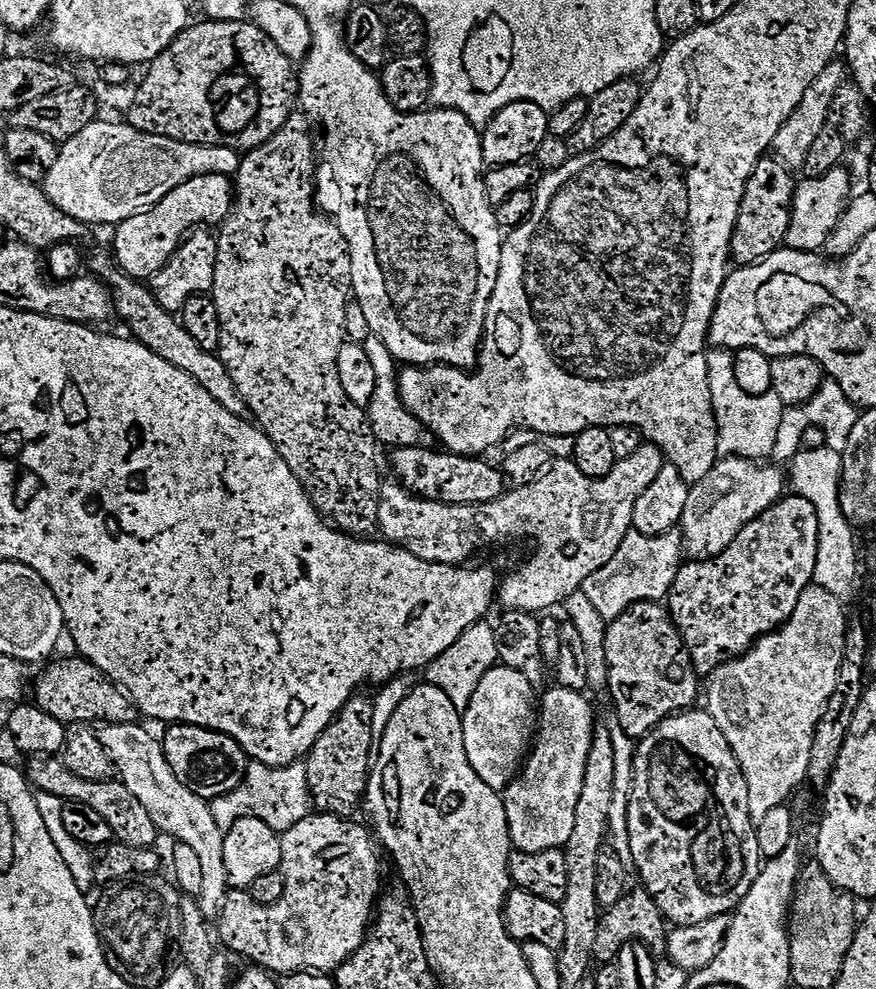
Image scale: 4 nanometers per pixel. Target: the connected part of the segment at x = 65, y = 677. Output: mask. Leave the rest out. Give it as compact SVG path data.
M53 659L47 665L49 668L37 680L35 677L34 703L37 708L46 710L46 714L58 718L65 726L78 723L92 724L93 722L134 724L141 719L140 709L133 704L128 693L119 684L109 680L105 672L98 670L98 666L94 666L89 660L75 659Z

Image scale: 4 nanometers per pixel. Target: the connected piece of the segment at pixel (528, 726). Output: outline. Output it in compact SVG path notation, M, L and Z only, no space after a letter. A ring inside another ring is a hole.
M495 666L478 683L474 694L467 701L462 712L464 721L464 741L466 742L466 758L470 758L470 766L474 766L474 774L486 782L495 792L503 793L512 785L525 763L526 757L534 743L538 727L538 692L532 683L518 670L510 670L503 666Z

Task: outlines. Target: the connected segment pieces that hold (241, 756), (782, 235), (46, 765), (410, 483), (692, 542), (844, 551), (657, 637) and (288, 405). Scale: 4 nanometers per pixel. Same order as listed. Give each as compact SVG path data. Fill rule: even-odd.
M174 724L167 731L162 736L165 758L179 782L198 798L209 802L220 799L244 782L250 761L234 738L197 724Z
M762 158L752 171L752 176L744 187L736 229L732 235L730 256L737 265L757 264L770 254L780 251L785 243L791 220L792 200L798 185L796 180L792 181L792 176L793 173L775 158Z
M34 756L27 763L26 779L36 792L50 794L60 802L73 800L82 802L82 806L90 806L90 810L95 810L106 821L106 826L110 826L113 837L121 844L139 848L157 847L158 829L153 819L150 818L149 811L134 798L127 786L122 784L119 779L90 782L71 772L65 766L63 759L56 756Z
M432 446L417 448L393 448L390 456L392 456L392 472L397 481L403 484L409 492L413 492L415 496L421 496L427 500L434 502L442 502L443 504L489 504L504 495L506 491L506 477L499 467L496 468L492 464L487 464L487 459L477 458L475 456L457 456L455 452L447 450L439 450L435 452Z
M735 458L717 459L715 467L702 482L689 487L689 500L679 527L684 535L684 548L692 558L711 558L726 550L740 531L768 507L776 504L786 492L786 476L763 463Z
M830 448L801 450L790 461L790 488L795 495L810 501L818 514L820 549L818 562L814 566L815 587L830 590L830 594L848 602L855 594L856 583L860 580L860 552L856 549L856 536L852 533L855 532L854 525L844 517L840 505L840 471L843 465L841 454Z
M663 603L635 604L611 621L607 628L604 660L608 663L606 671L610 699L616 703L616 712L620 715L618 728L630 739L639 742L651 735L664 720L671 718L668 710L672 708L672 698L684 698L686 692L690 692L684 690L688 688L684 684L702 684L688 648Z
M303 111L293 112L286 126L282 126L282 130L274 134L274 138L270 138L262 146L253 148L240 161L240 169L234 177L234 211L219 229L216 242L216 269L212 271L214 286L210 295L218 306L218 318L222 322L222 342L218 355L226 370L230 370L230 378L234 378L234 386L238 386L238 394L242 394L251 419L270 438L270 442L274 442L278 454L282 454L282 462L286 462L286 466L294 470L298 482L302 482L302 486L308 491L308 497L316 511L331 523L333 520L336 523L333 525L345 534L372 534L372 531L375 533L378 528L378 502L382 483L380 468L376 465L378 443L375 434L372 433L367 411L354 406L354 402L346 398L346 390L342 390L342 378L338 378L338 354L346 343L344 327L348 324L348 300L350 304L350 297L353 295L352 259L339 225L316 207L318 144L317 141L316 144L312 141L312 128L308 123L309 117Z

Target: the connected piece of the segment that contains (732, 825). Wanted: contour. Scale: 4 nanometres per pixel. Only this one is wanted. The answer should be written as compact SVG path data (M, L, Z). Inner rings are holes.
M709 714L708 722L710 722L710 724L708 724L708 734L702 734L702 736L694 738L694 740L696 740L694 746L696 746L698 750L696 750L696 748L688 748L688 746L682 749L674 744L662 746L658 750L658 755L656 755L656 764L652 764L652 768L648 768L648 772L644 772L644 768L640 768L640 772L635 775L630 799L628 800L632 800L628 804L628 848L632 851L632 860L636 863L637 870L640 871L639 883L652 895L654 902L658 902L665 921L682 928L686 926L698 926L702 922L710 922L719 916L728 916L729 913L739 905L740 901L746 898L746 894L750 892L751 887L754 886L754 882L760 877L764 865L764 859L759 849L757 838L757 823L750 815L750 788L747 785L746 776L742 773L741 764L738 762L737 756L731 749L729 742L727 742L726 736L722 734L721 727L718 726L717 720ZM694 761L699 761L710 768L714 778L714 793L712 793L711 786L700 777L700 772L696 769ZM716 800L722 808L724 820L728 824L731 834L738 840L742 857L740 857L740 852L734 845L728 844L728 836L724 833L724 824L720 821L720 808L716 805Z

